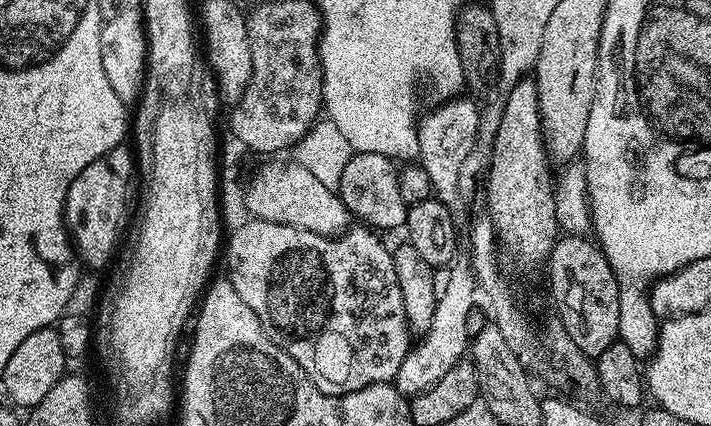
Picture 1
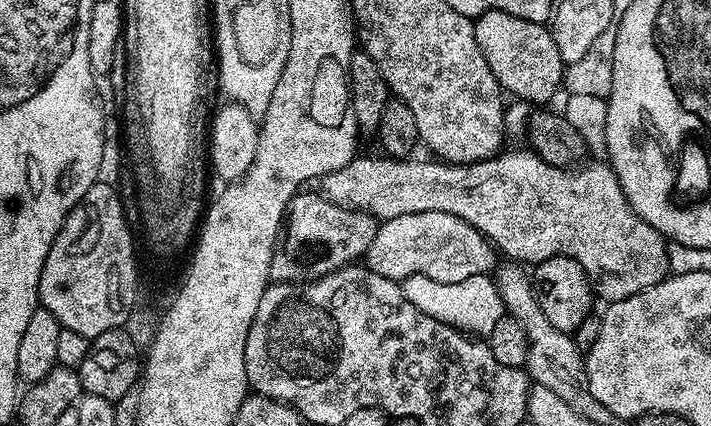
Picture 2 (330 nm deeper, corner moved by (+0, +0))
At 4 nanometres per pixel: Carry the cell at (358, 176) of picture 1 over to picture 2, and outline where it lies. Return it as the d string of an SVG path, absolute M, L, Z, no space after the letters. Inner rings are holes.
M301 191L288 203L286 219L282 225L282 243L270 266L270 277L273 281L282 284L303 284L309 280L317 280L326 274L337 272L339 268L355 265L359 256L361 259L367 255L370 242L374 242L374 234L378 227L375 219L365 218L351 208L332 204L324 199L323 195L308 191Z

